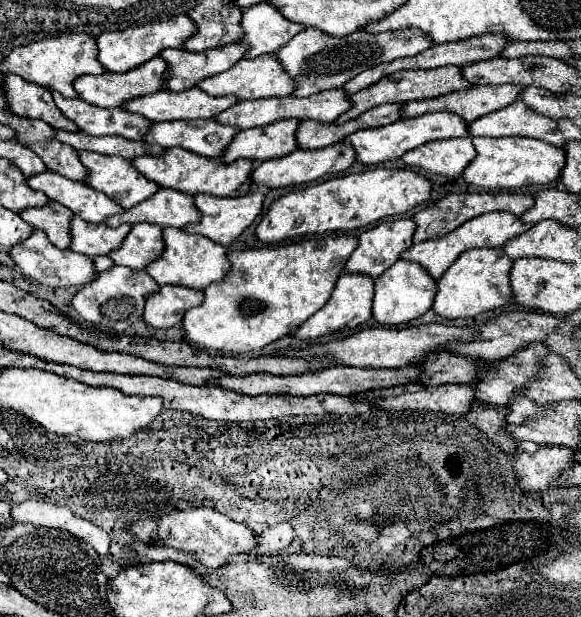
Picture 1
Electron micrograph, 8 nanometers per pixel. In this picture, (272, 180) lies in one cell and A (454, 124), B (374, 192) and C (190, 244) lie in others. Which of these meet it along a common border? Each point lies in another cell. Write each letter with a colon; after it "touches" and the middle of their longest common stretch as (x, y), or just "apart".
A: touches (352, 148)
B: touches (309, 184)
C: apart

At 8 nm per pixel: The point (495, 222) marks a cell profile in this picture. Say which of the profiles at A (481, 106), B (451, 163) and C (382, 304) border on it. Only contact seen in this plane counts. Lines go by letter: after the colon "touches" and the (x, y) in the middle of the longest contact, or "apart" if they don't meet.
A: apart
B: apart
C: touches (421, 267)

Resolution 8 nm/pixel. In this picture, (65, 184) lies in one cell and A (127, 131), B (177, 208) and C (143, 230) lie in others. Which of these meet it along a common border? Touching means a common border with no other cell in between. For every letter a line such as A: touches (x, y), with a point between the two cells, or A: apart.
A: apart
B: touches (112, 215)
C: apart

